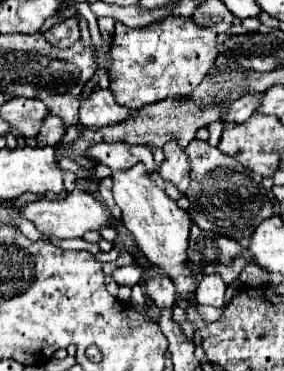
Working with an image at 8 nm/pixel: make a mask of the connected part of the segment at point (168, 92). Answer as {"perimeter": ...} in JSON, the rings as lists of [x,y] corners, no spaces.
{"perimeter":[[[164,18],[148,28],[126,28],[116,24],[116,34],[110,46],[114,64],[110,68],[110,90],[118,104],[140,110],[166,98],[190,94],[210,72],[218,50],[216,34],[210,28],[200,28],[192,18]]]}

